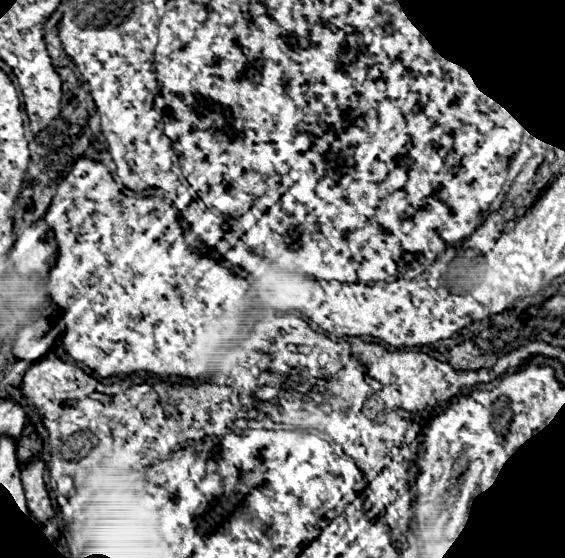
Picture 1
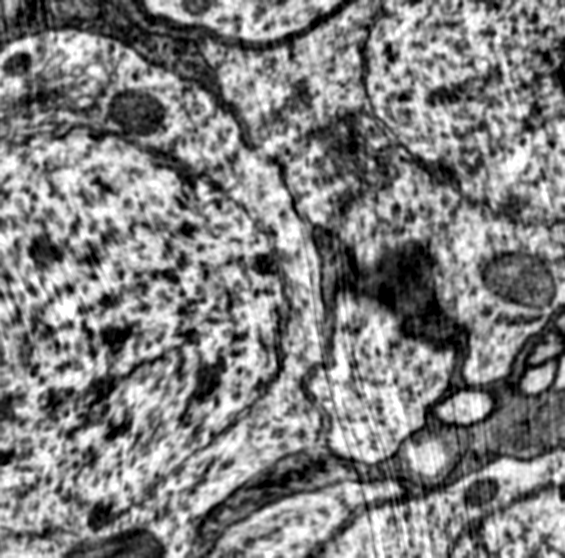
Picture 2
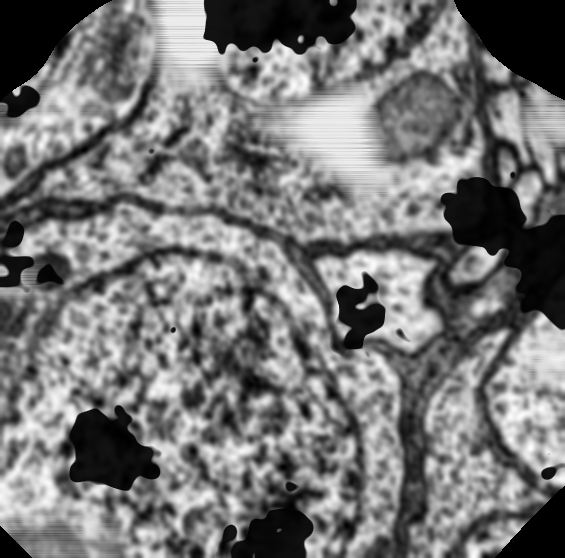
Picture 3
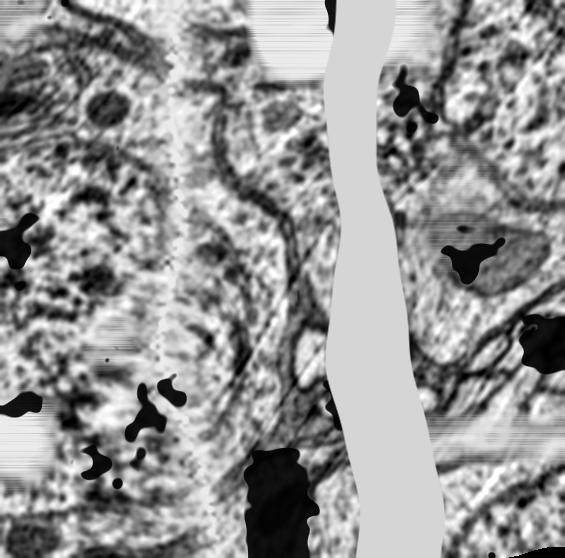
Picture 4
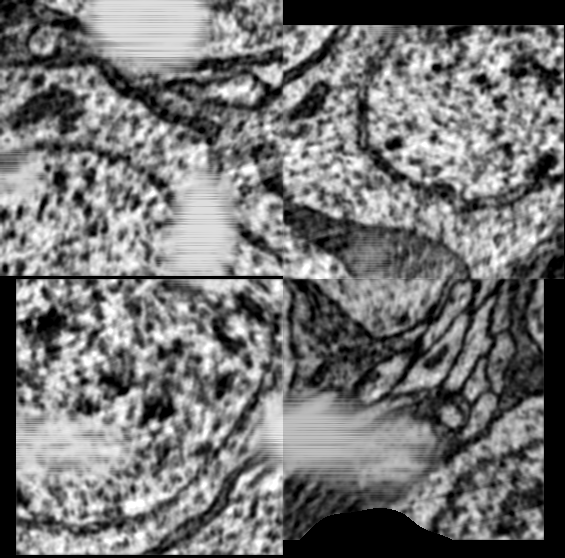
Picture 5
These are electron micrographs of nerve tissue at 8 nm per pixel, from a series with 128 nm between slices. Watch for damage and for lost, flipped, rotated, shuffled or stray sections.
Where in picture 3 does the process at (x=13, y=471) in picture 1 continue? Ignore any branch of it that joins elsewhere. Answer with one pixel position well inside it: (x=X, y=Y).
(x=544, y=152)

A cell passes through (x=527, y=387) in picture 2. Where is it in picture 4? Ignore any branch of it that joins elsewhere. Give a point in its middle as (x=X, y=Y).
(x=470, y=391)

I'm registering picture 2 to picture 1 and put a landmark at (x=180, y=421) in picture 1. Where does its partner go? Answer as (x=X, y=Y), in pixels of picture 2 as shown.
(x=458, y=222)

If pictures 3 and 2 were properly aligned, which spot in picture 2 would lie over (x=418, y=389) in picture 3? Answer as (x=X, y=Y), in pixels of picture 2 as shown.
(x=319, y=461)

